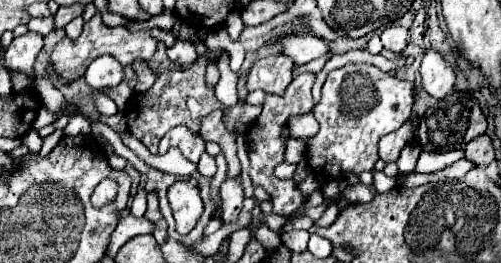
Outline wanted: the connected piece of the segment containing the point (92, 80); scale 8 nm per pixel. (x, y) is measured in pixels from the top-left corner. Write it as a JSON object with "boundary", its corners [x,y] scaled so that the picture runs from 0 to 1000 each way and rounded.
{"boundary":[[[196,217],[188,224],[172,278],[168,278],[168,300],[172,316],[184,331],[184,338],[204,338],[204,331],[228,331],[244,308],[248,278],[244,278],[244,247],[236,232],[228,232],[224,217]]]}

